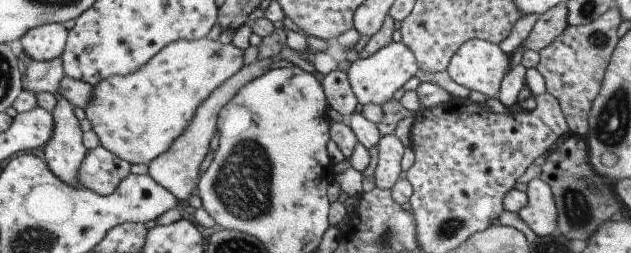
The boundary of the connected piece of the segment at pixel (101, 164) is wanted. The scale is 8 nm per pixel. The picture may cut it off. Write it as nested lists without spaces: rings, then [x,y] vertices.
[[[99,145],[88,150],[80,165],[78,183],[102,196],[114,189],[130,174],[130,163]]]

